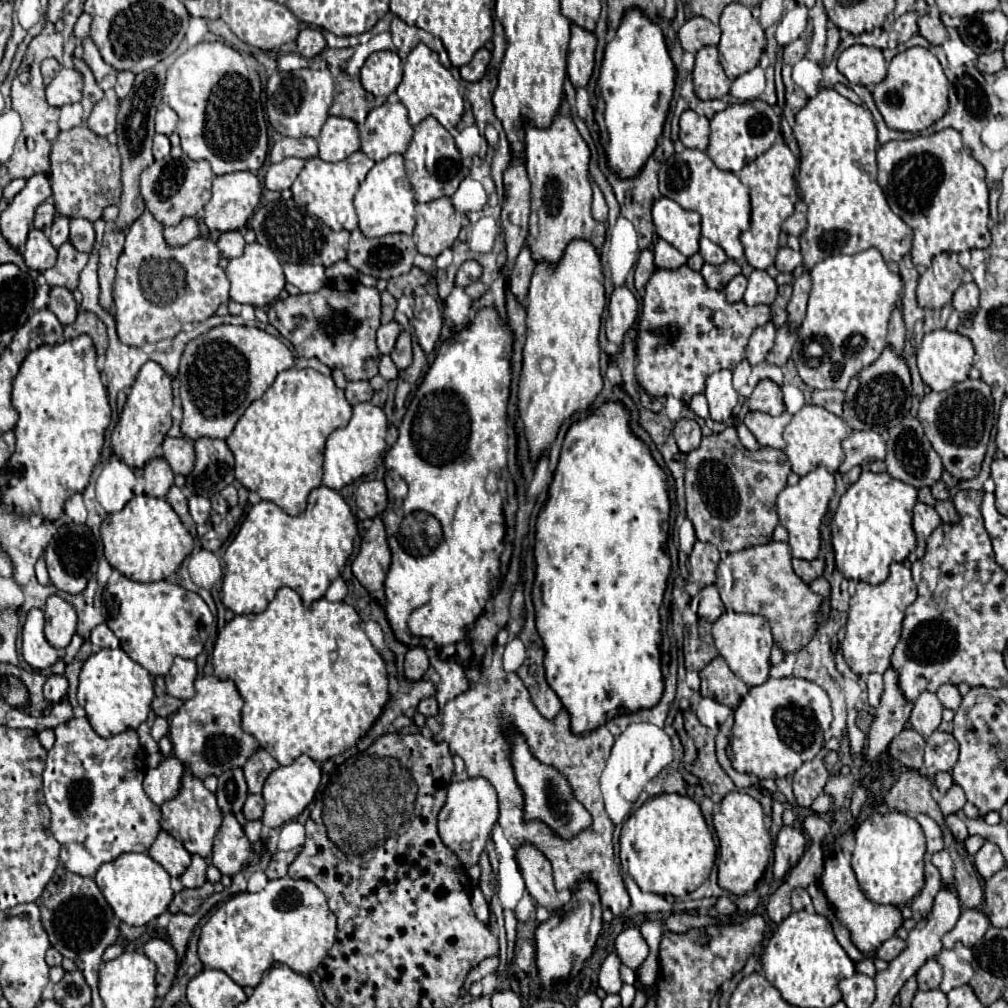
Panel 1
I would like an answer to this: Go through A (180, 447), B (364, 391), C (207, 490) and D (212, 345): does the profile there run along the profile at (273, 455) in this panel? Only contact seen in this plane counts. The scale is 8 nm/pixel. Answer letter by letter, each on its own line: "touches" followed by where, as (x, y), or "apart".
A: apart
B: touches (347, 398)
C: touches (233, 459)
D: touches (256, 399)

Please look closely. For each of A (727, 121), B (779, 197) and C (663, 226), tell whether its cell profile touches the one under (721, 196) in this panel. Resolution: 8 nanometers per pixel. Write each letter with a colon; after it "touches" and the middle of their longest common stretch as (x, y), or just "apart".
A: touches (719, 167)
B: touches (749, 215)
C: touches (686, 209)

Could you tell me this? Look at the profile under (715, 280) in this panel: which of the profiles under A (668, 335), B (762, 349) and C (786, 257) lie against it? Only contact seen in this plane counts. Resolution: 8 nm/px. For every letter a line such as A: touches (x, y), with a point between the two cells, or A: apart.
A: touches (707, 284)
B: apart
C: apart

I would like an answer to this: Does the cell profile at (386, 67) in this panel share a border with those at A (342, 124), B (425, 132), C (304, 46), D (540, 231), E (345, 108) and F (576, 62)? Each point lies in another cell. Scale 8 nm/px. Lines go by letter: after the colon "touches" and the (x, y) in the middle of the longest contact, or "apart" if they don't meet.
A: apart
B: apart
C: apart
D: apart
E: touches (365, 88)
F: apart

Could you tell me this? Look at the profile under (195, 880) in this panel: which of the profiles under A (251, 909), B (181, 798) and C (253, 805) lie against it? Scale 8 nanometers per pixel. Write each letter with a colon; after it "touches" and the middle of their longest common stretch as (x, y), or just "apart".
A: apart
B: touches (201, 856)
C: apart

